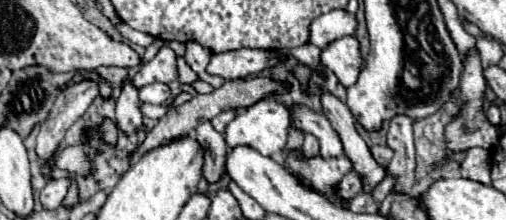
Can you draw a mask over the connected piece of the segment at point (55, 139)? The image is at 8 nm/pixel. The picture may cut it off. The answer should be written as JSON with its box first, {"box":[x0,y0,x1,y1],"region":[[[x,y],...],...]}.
{"box":[35,80,99,160],"region":[[[85,80],[81,84],[73,84],[65,88],[57,96],[51,114],[47,116],[45,122],[41,122],[41,132],[37,136],[35,152],[41,160],[49,160],[57,152],[59,142],[63,140],[69,126],[79,116],[83,116],[83,112],[89,108],[89,104],[95,100],[97,94],[99,94],[97,84]]]}

